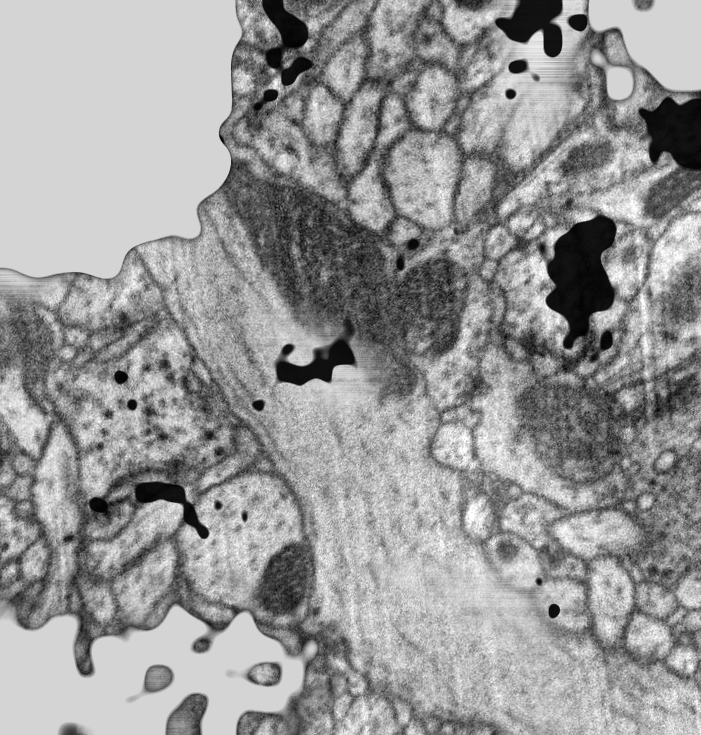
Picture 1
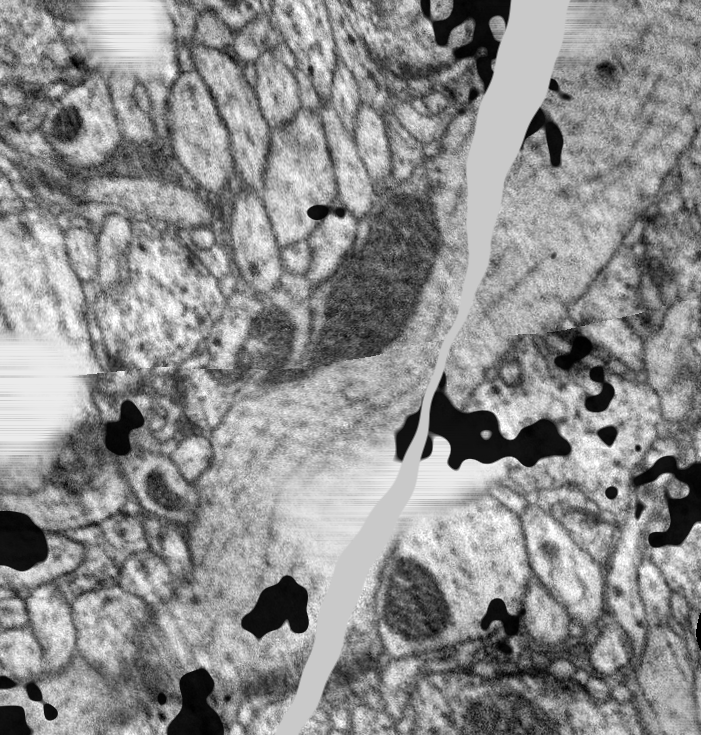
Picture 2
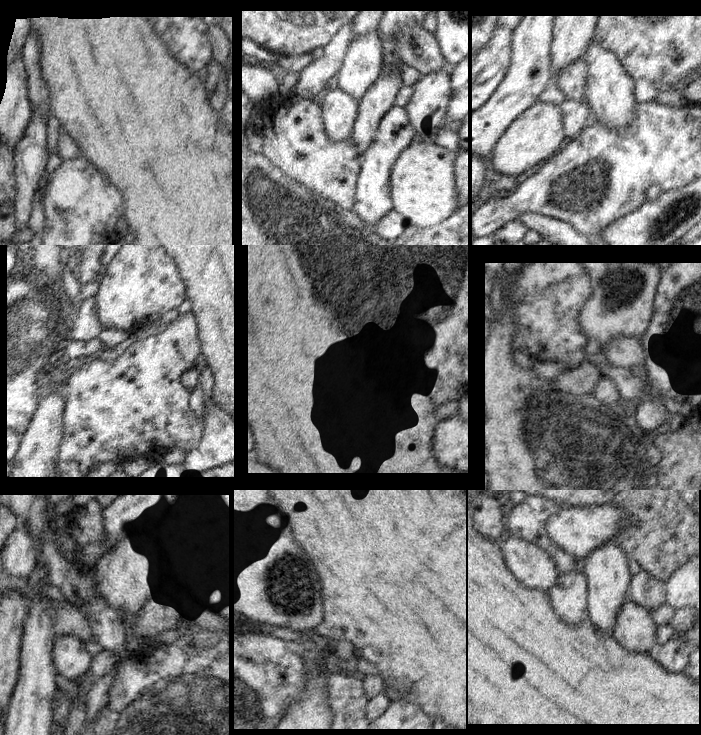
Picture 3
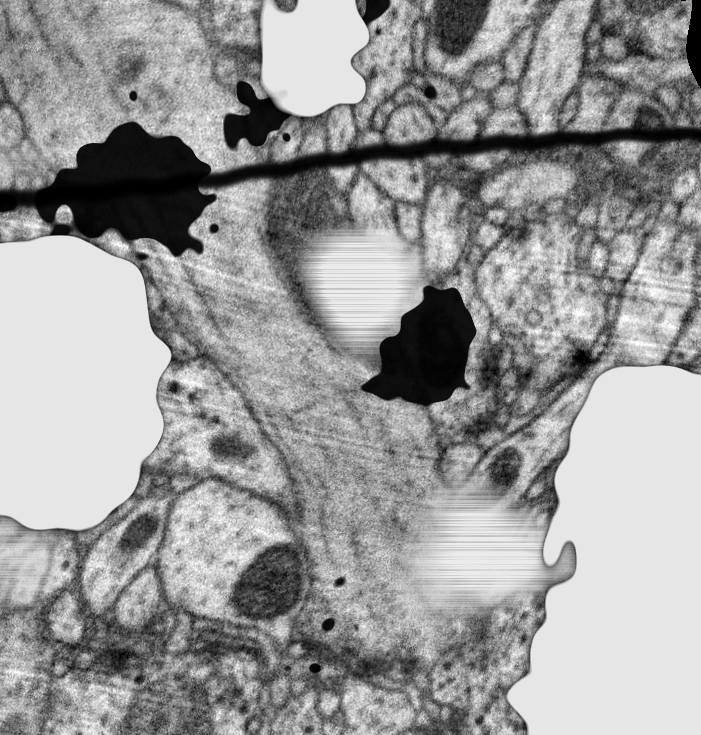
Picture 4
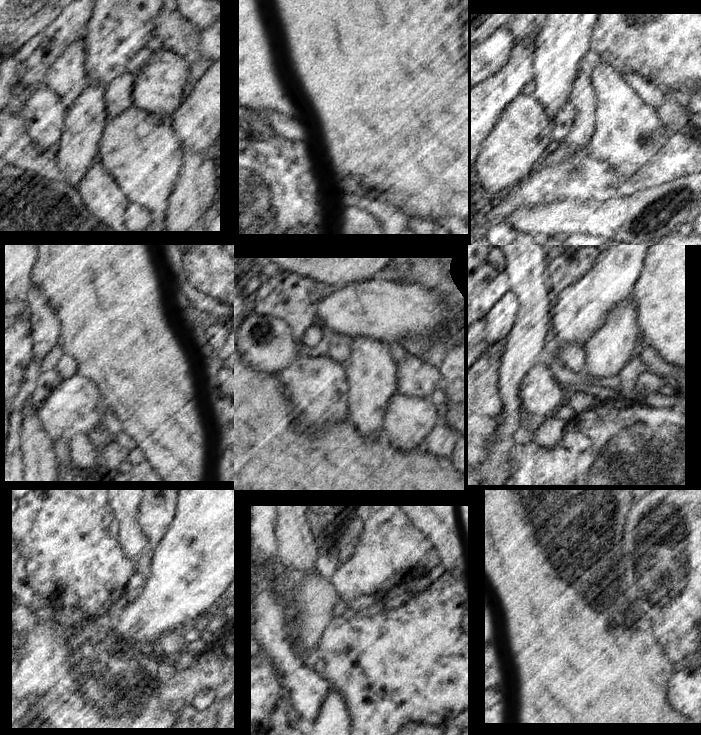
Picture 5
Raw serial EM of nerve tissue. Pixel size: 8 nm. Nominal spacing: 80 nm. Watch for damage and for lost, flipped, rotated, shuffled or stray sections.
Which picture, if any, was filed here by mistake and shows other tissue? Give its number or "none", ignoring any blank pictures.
none

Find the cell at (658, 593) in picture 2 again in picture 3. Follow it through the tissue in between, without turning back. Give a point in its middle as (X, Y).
(19, 557)

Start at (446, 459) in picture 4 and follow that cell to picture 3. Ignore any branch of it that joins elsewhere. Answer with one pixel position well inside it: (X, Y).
(457, 443)

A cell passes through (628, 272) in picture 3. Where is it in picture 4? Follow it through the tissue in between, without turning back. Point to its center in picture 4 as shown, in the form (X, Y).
(623, 253)

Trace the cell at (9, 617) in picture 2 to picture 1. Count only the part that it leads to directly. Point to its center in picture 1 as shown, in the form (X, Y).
(656, 601)

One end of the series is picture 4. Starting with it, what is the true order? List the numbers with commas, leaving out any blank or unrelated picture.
4, 2, 5, 1, 3

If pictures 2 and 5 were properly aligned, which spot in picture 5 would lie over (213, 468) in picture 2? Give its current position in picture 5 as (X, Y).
(662, 711)

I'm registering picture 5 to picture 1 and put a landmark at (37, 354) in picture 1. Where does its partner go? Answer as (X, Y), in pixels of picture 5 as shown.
(314, 616)

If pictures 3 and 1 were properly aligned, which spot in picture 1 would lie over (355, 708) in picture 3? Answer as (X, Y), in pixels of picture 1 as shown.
(324, 700)

